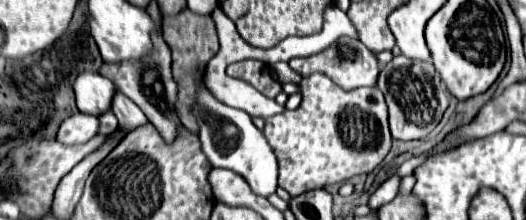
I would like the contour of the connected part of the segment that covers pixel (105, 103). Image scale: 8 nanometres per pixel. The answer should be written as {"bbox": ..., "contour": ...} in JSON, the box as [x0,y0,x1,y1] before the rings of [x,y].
{"bbox":[74,71,116,117],"contour":[[[84,71],[74,81],[74,93],[78,111],[98,117],[110,109],[116,85],[110,79],[102,77],[100,73]]]}

